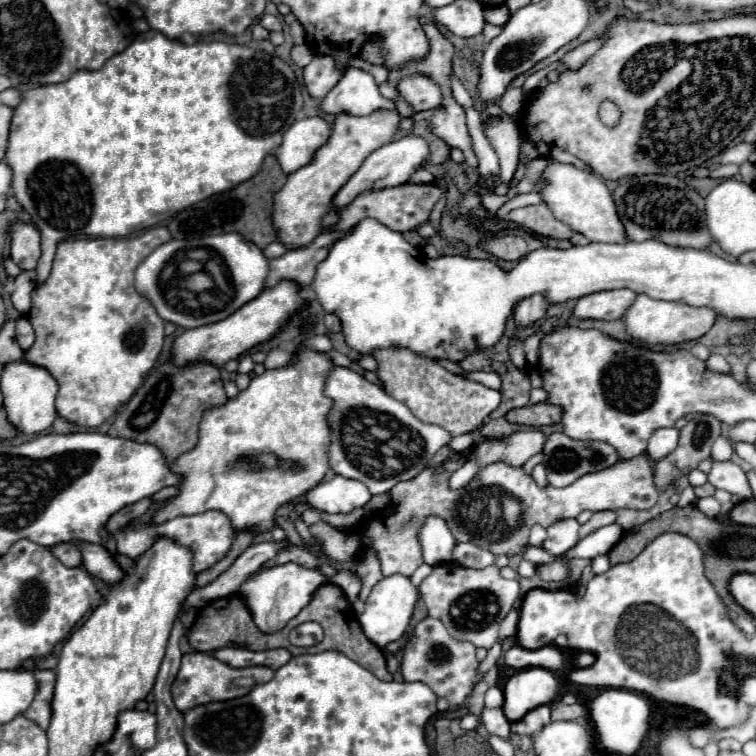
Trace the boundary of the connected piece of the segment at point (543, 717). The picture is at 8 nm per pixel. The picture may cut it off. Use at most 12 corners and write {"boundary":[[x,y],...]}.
{"boundary":[[547,704],[511,724],[515,734],[537,734],[551,722]]}

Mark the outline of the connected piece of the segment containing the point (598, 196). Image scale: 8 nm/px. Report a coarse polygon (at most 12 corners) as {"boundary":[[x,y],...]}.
{"boundary":[[559,162],[541,196],[589,242],[629,242],[599,176]]}

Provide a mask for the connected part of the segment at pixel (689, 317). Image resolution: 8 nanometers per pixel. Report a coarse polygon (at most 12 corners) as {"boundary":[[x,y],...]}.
{"boundary":[[653,300],[625,312],[631,338],[669,346],[705,336],[711,308]]}

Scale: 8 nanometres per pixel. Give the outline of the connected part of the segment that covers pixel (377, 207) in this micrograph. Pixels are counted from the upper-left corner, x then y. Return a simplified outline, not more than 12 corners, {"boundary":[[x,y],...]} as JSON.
{"boundary":[[435,184],[365,192],[333,230],[365,218],[395,232],[427,220],[443,192]]}

